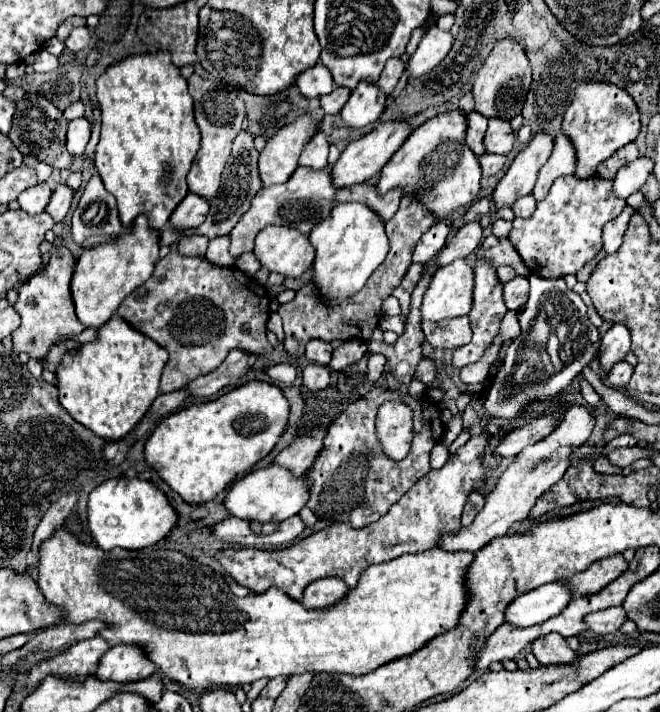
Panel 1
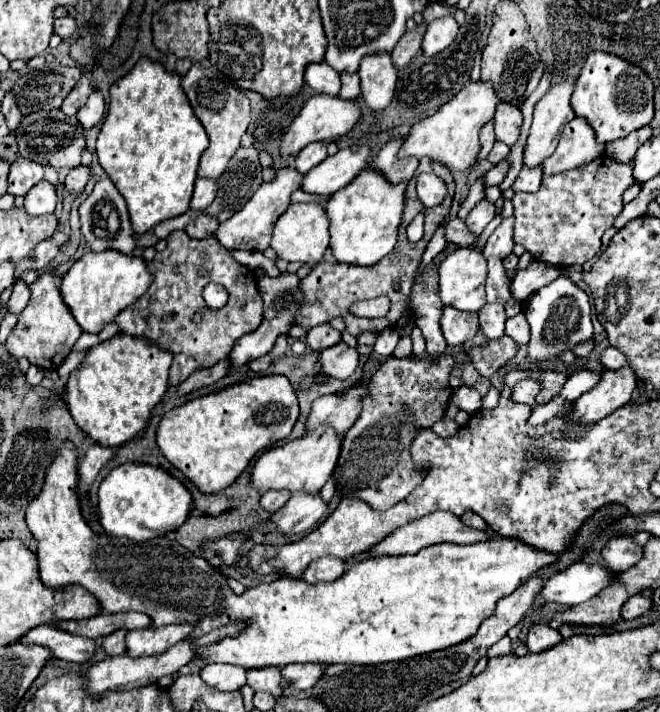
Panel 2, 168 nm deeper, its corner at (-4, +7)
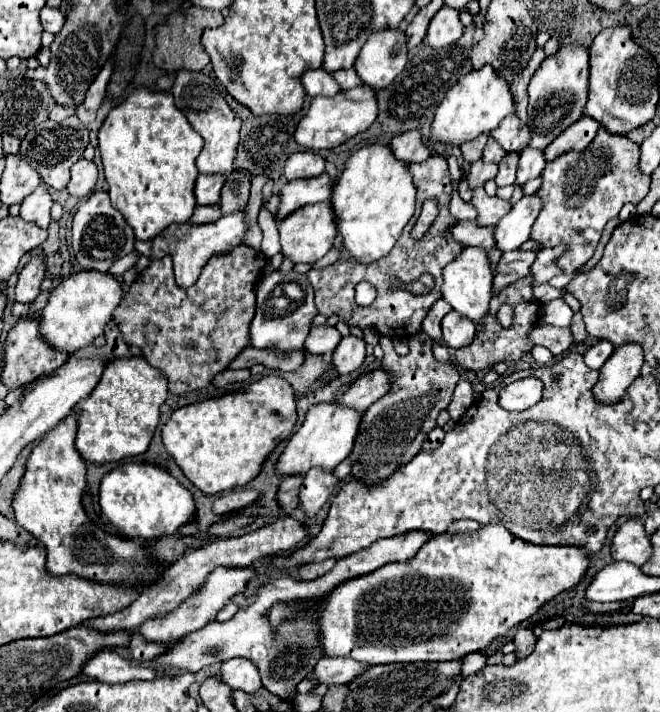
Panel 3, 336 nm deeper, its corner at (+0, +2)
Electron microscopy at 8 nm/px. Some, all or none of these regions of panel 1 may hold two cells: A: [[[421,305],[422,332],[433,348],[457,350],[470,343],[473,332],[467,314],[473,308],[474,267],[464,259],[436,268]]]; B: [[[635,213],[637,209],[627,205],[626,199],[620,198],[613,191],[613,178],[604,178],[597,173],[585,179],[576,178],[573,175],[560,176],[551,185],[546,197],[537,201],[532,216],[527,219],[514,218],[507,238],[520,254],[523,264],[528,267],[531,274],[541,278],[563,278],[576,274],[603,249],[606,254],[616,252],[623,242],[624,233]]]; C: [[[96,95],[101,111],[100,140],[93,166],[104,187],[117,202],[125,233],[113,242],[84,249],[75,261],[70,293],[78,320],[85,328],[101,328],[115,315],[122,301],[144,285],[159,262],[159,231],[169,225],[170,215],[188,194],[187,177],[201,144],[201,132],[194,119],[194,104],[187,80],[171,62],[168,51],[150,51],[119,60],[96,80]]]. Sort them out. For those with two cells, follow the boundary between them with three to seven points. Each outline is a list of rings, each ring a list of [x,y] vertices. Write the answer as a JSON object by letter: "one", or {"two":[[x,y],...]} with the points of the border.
{"A":{"two":[[466,315],[442,318],[438,321],[423,321]]},"B":{"two":[[627,205],[616,217],[603,226],[601,234],[603,248]]},"C":{"two":[[126,230],[140,214],[143,214],[147,218],[147,223],[158,231]]}}

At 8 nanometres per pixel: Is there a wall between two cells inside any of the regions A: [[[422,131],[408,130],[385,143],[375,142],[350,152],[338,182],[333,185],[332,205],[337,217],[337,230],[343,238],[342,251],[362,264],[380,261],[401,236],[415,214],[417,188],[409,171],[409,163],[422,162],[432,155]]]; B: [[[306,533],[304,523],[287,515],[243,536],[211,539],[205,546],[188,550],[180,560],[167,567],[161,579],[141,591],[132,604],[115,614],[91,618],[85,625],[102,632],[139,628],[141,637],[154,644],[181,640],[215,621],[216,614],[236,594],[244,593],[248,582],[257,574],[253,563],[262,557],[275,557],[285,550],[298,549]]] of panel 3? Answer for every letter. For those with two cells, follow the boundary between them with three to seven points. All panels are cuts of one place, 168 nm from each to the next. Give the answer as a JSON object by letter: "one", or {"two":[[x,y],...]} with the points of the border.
{"A":{"two":[[388,141],[392,152],[399,159],[408,163]]},"B":{"two":[[252,565],[244,567],[217,566],[192,595],[170,611],[152,617],[138,627]]}}

